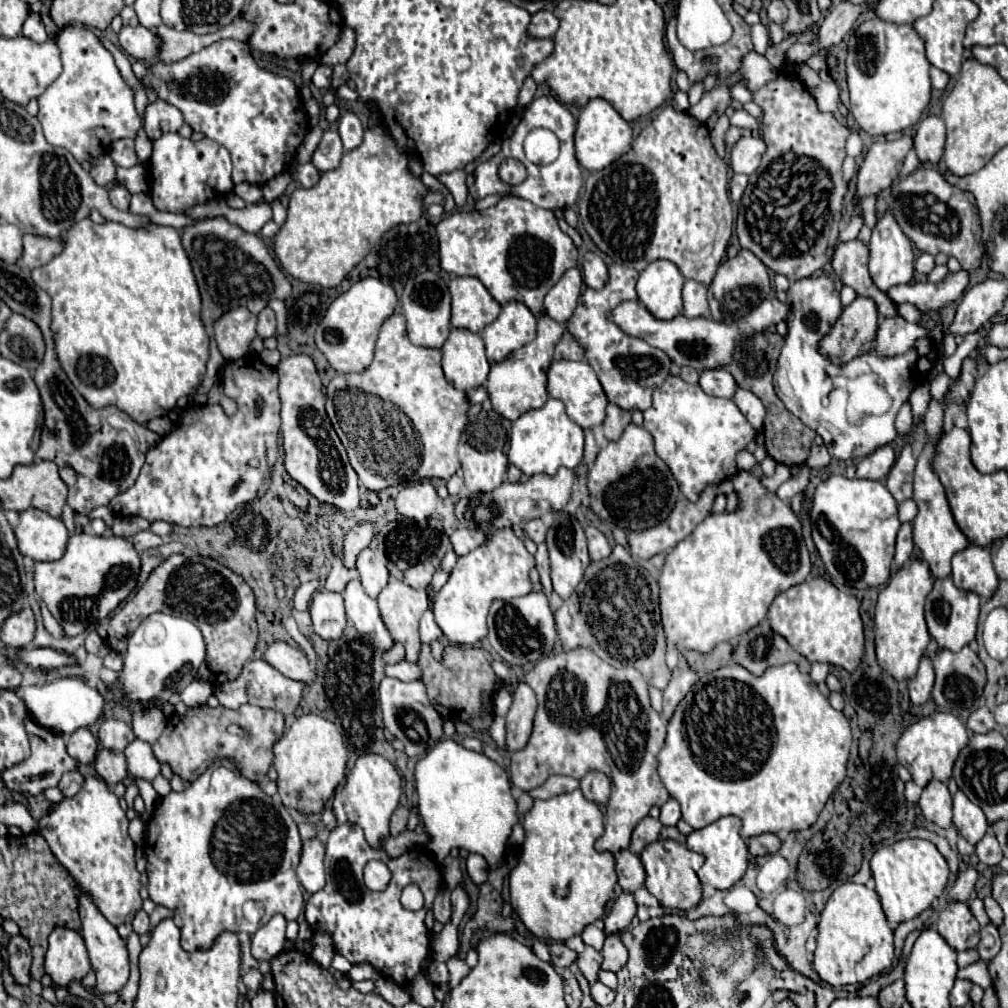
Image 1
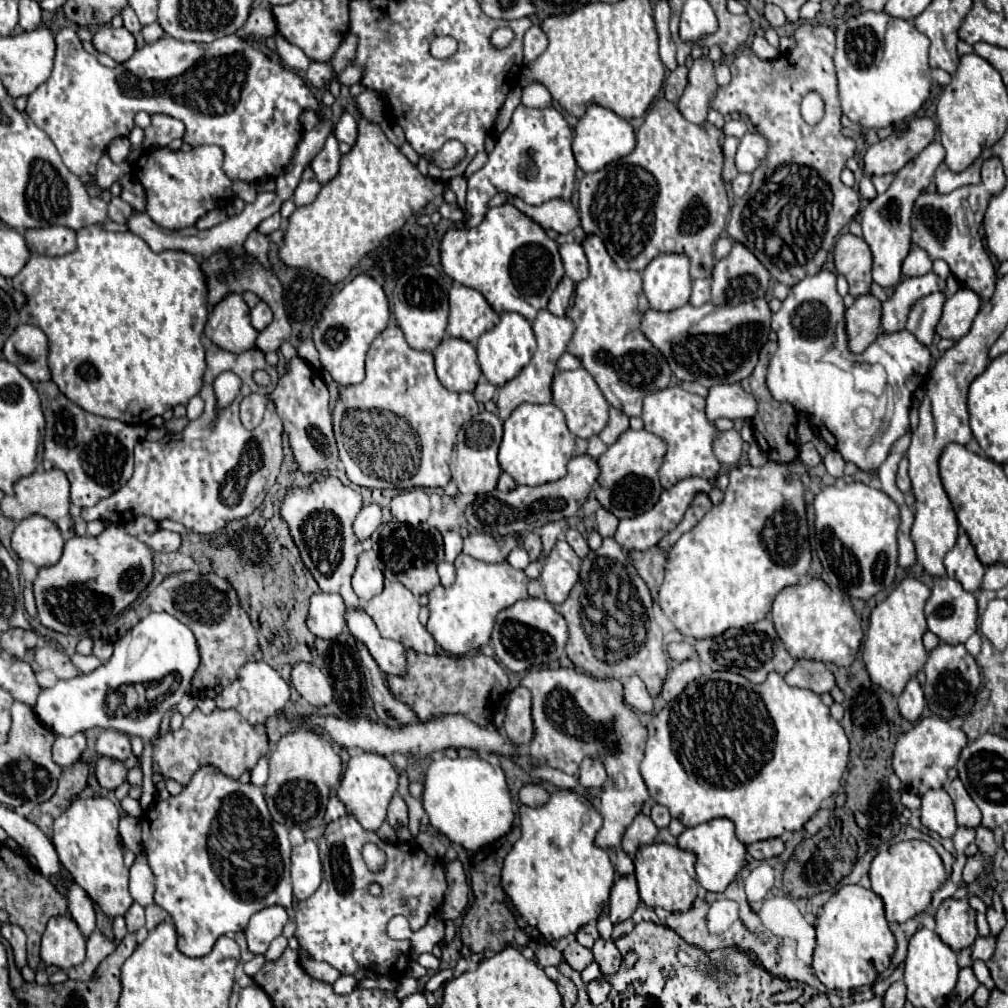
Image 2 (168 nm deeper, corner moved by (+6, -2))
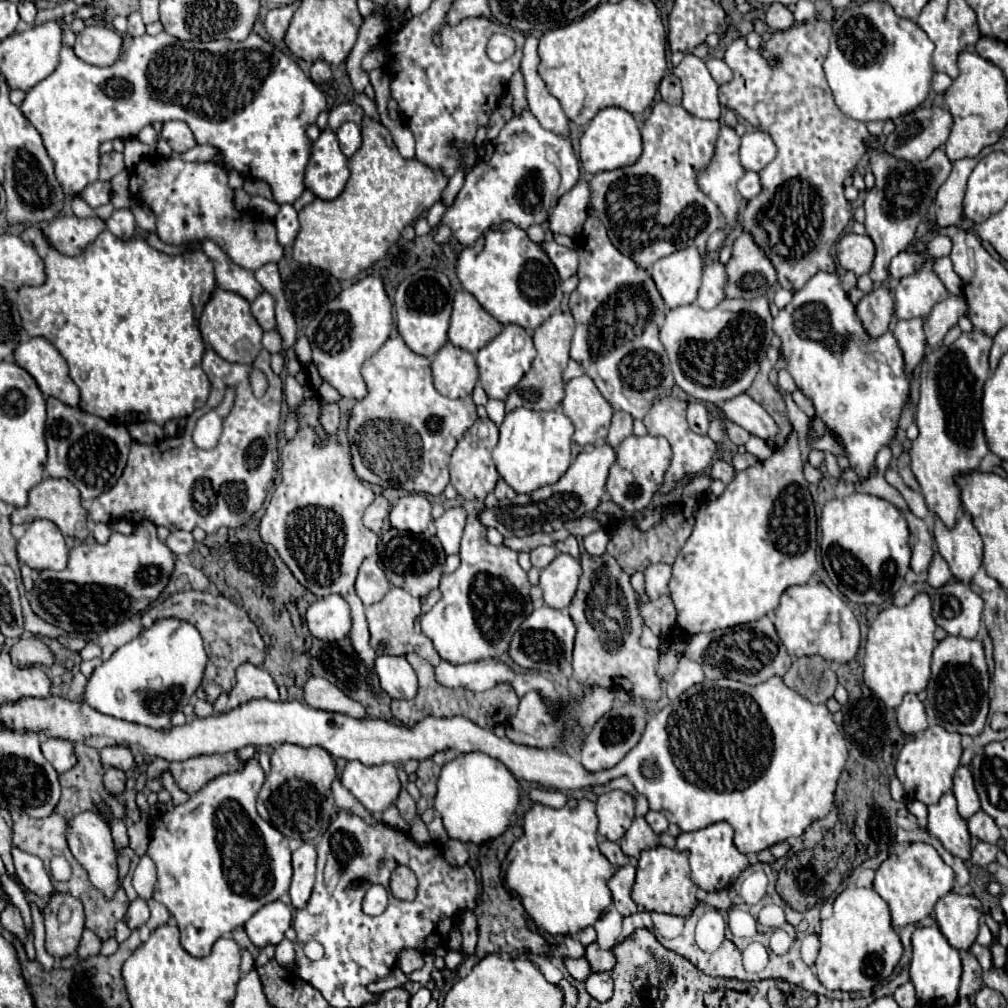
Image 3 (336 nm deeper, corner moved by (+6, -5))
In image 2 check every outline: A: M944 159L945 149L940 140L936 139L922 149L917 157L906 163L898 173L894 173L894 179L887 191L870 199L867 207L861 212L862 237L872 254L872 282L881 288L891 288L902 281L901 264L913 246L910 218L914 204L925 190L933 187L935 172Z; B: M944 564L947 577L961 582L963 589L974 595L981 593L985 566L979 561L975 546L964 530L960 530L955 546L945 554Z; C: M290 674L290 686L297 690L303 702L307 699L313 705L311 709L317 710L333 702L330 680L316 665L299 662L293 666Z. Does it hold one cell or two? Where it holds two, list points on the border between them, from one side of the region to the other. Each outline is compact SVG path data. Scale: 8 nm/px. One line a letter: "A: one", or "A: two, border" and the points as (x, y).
A: one
B: one
C: one

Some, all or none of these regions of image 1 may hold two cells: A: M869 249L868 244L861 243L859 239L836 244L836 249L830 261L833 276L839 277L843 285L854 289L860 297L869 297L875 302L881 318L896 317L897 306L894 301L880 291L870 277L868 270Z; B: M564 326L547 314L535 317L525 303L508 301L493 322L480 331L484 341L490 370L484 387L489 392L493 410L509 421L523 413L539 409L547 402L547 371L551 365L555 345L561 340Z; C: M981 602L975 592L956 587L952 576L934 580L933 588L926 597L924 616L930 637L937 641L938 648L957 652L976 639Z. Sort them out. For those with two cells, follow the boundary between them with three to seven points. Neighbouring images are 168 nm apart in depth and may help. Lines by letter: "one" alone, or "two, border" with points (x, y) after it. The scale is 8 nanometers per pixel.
A: one
B: two, border (538, 318), (535, 326), (535, 335), (529, 342), (510, 352), (501, 360), (490, 364)
C: one

